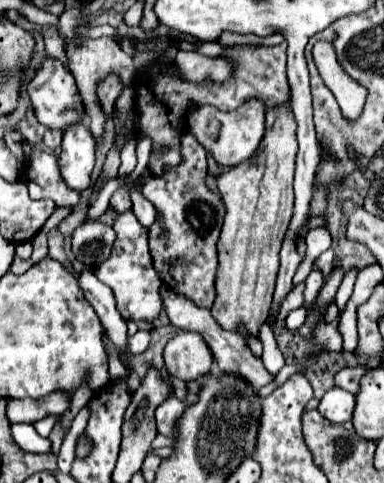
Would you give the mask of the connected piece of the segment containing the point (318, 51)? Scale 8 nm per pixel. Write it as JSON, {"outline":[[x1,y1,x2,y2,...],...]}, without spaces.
{"outline":[[319,40,313,46,313,60,315,60,317,70,321,74,321,80,333,92,333,96,341,108,343,118,345,120,357,120,357,116,361,116,361,112,363,112,367,90,361,84,357,84,341,68,331,42]]}

